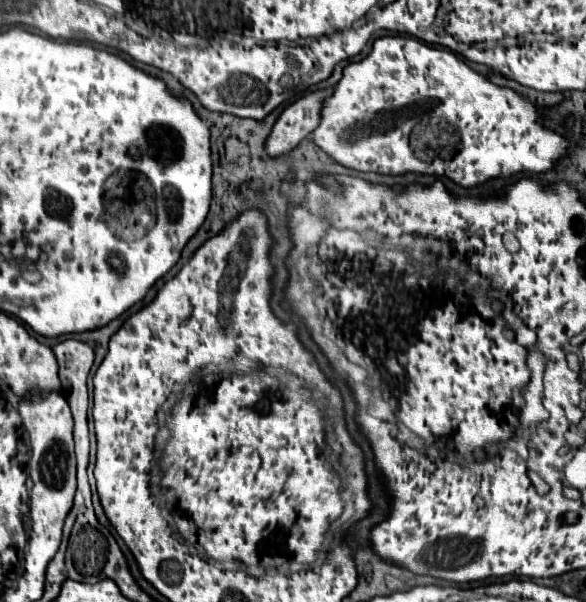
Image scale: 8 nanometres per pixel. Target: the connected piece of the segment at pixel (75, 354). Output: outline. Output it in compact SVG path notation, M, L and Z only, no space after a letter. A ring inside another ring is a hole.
M64 340L60 344L56 344L54 354L58 358L58 366L60 366L60 380L62 380L62 392L70 404L72 416L74 416L74 442L76 442L76 460L78 460L78 490L76 496L90 496L90 484L88 484L88 476L86 476L86 466L88 466L88 454L90 454L90 432L88 432L88 420L86 420L86 412L88 412L88 388L86 388L86 378L88 372L94 364L94 350L80 340Z

